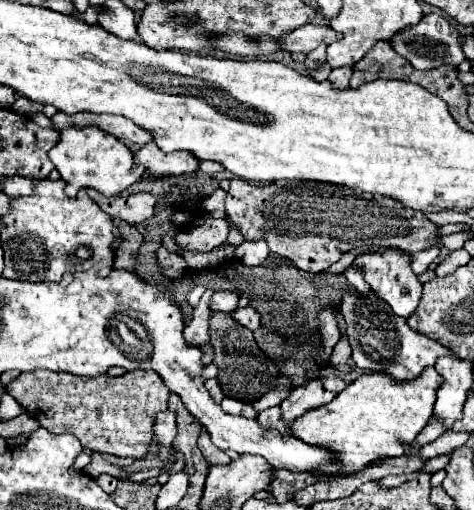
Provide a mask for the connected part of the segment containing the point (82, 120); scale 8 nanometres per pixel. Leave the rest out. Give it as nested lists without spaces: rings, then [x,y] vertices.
[[[57,112],[53,118],[53,124],[57,130],[65,128],[65,126],[101,126],[105,132],[117,136],[123,142],[131,142],[131,144],[147,144],[153,142],[153,134],[149,130],[143,130],[141,126],[137,126],[135,122],[131,122],[129,118],[123,116],[109,116],[109,114],[61,114]]]

